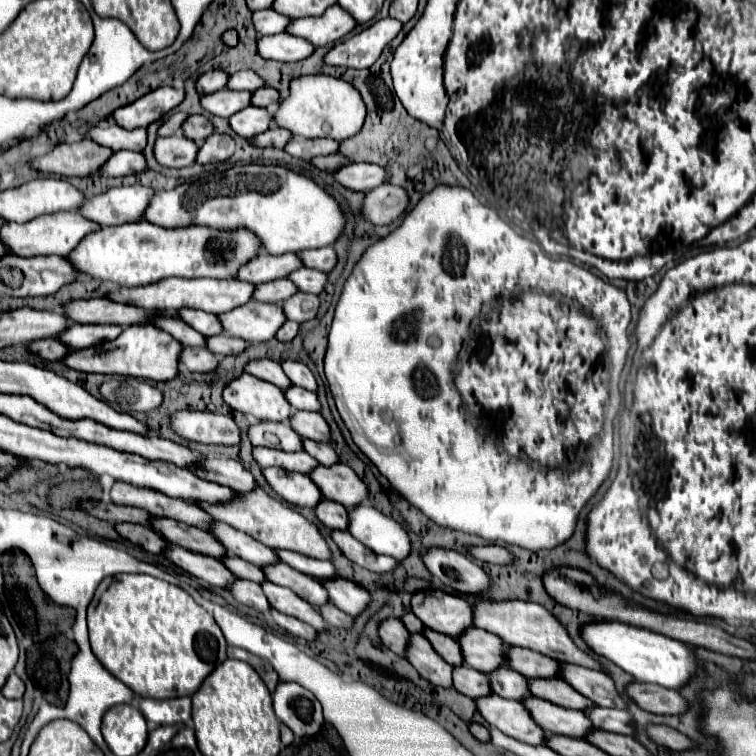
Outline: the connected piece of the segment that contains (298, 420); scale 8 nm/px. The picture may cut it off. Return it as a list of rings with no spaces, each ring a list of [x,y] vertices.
[[[298,411],[298,413],[294,413],[290,423],[292,423],[294,431],[300,433],[304,439],[324,441],[324,443],[330,441],[330,427],[328,427],[326,419],[320,413]]]

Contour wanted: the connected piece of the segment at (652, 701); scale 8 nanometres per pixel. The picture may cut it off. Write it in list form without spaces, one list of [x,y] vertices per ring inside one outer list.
[[[632,683],[628,687],[628,697],[642,709],[658,715],[684,715],[690,709],[690,703],[680,695],[680,691],[654,683]]]

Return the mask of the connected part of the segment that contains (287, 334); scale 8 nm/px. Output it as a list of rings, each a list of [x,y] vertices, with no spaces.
[[[286,321],[286,323],[282,325],[282,329],[276,333],[276,339],[278,339],[278,341],[292,341],[292,339],[298,335],[298,331],[300,331],[300,323],[296,323],[296,321]]]

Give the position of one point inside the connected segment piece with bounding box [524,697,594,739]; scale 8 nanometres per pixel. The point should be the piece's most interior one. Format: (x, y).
(556, 720)

